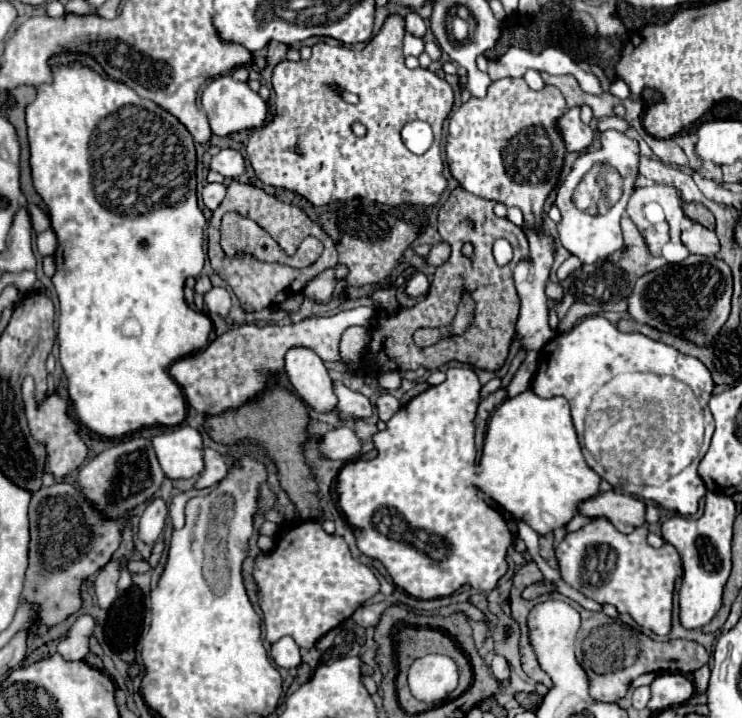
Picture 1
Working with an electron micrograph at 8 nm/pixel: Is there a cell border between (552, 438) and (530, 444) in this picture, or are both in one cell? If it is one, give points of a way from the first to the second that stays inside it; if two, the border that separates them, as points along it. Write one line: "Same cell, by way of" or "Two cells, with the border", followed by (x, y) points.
Same cell, by way of (541, 444)

